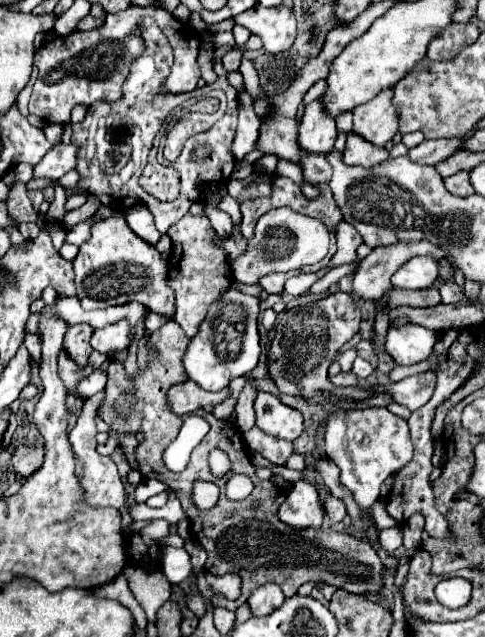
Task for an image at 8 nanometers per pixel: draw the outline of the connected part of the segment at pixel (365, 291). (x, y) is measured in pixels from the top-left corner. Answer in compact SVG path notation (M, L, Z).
M422 240L414 244L392 244L384 248L374 248L364 260L352 280L352 290L362 300L378 302L390 288L390 276L412 256L432 254L436 260L444 258L446 252L438 246Z

